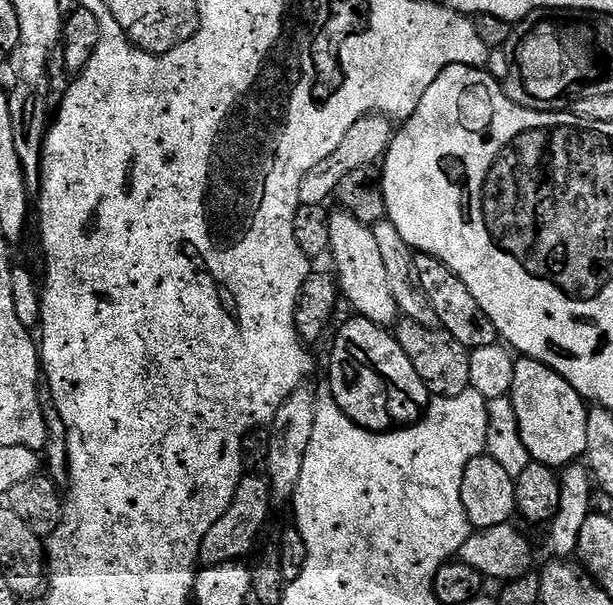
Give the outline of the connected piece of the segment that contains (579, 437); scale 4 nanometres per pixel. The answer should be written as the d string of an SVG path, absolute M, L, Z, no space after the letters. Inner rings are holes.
M521 357L516 364L510 395L517 414L517 428L531 461L565 468L579 463L588 452L588 412L585 398L561 374L533 358Z

